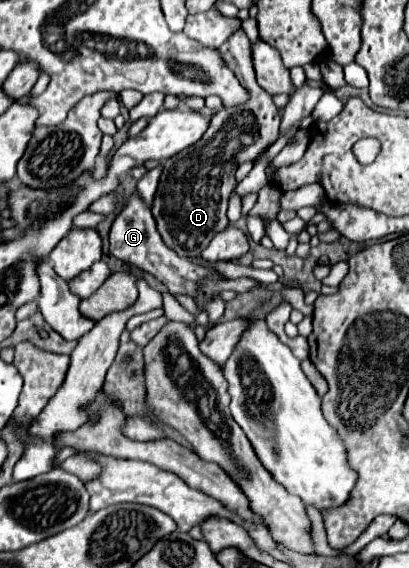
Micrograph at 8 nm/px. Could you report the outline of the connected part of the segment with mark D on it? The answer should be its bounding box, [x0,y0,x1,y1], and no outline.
[153,29,281,257]

